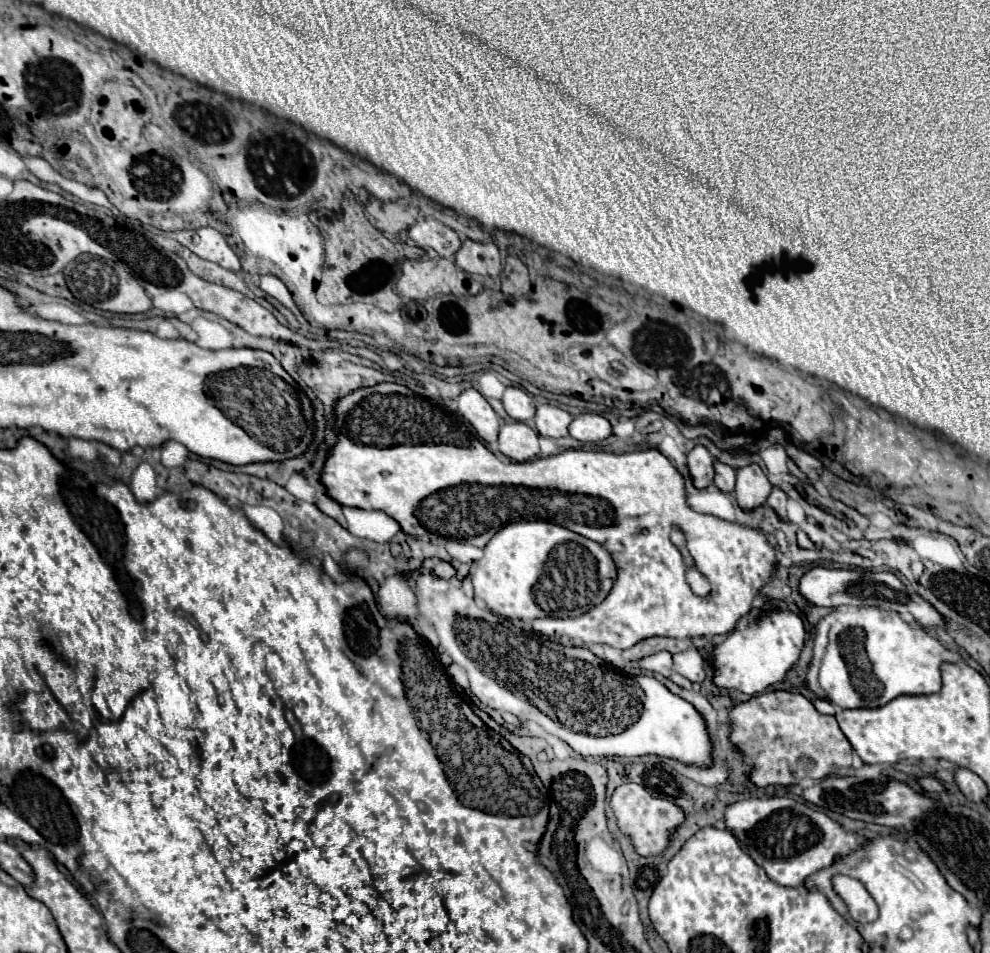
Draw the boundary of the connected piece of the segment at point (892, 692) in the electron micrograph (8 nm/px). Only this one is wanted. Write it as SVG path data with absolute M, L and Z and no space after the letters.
M838 606L817 624L811 664L807 671L808 688L818 698L830 700L820 686L820 668L829 643L829 632L834 629L836 648L842 648L844 664L850 666L850 678L832 680L832 700L840 708L878 708L902 694L936 694L940 692L940 664L956 662L962 656L948 650L940 640L932 638L910 612L898 614L877 606Z

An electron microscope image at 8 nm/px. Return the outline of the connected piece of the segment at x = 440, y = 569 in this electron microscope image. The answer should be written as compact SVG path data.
M440 560L434 569L432 570L438 578L442 578L444 580L450 580L450 578L454 578L456 576L456 570L454 570L454 566L450 564L450 562L445 562Z

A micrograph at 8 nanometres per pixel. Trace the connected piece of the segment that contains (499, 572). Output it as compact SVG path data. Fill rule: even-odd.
M546 520L514 522L498 530L498 534L494 534L494 538L484 546L484 556L476 562L476 572L472 576L474 594L482 598L492 612L504 618L518 618L524 622L544 616L556 616L556 618L580 616L590 608L594 608L596 604L600 604L612 590L614 582L616 582L616 566L602 544Z

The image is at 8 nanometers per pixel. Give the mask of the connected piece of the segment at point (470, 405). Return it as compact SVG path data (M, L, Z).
M468 388L458 396L458 412L476 428L482 440L488 444L498 440L500 418L478 390Z

